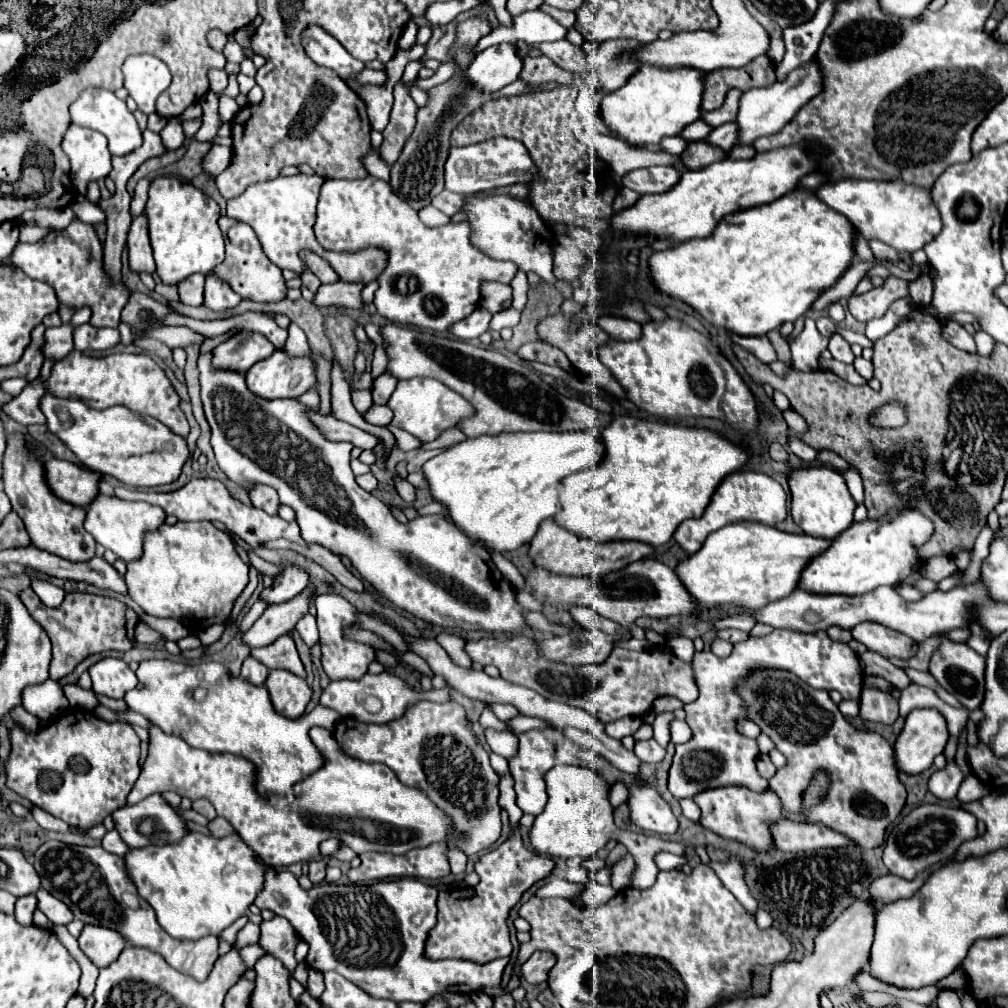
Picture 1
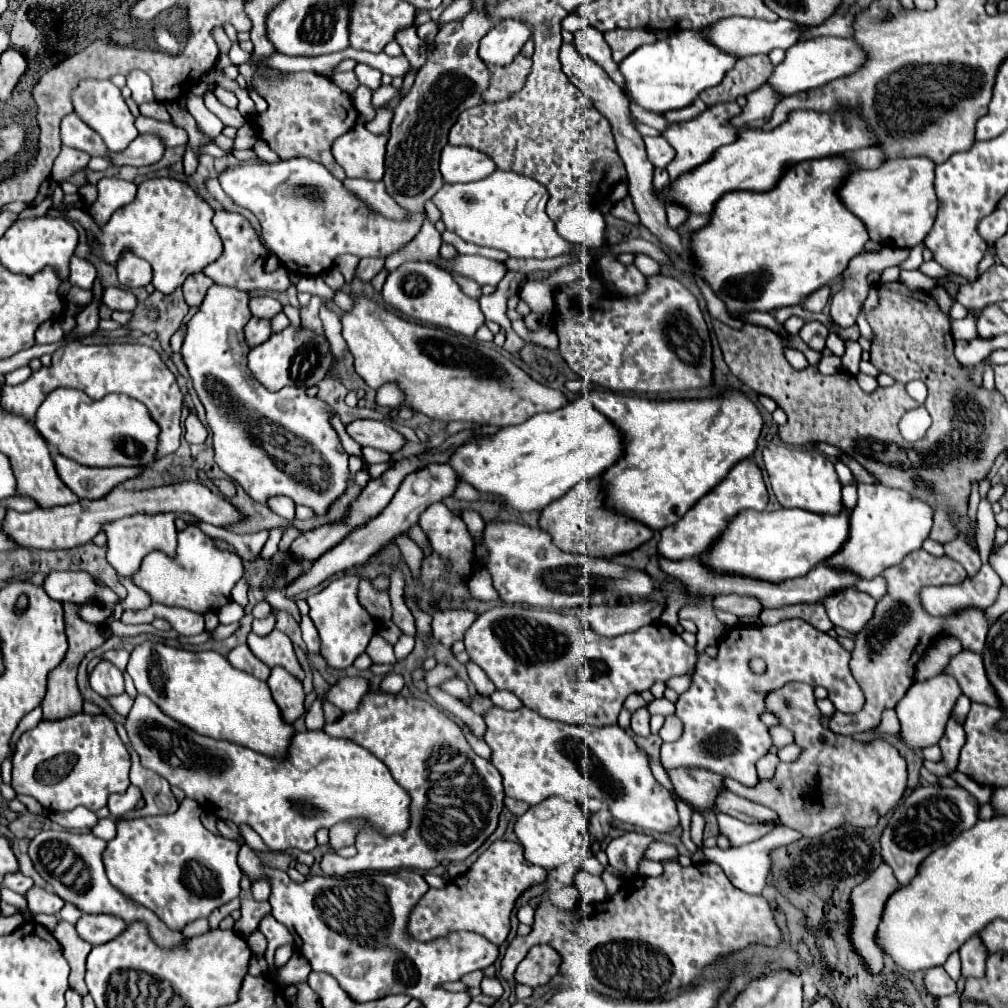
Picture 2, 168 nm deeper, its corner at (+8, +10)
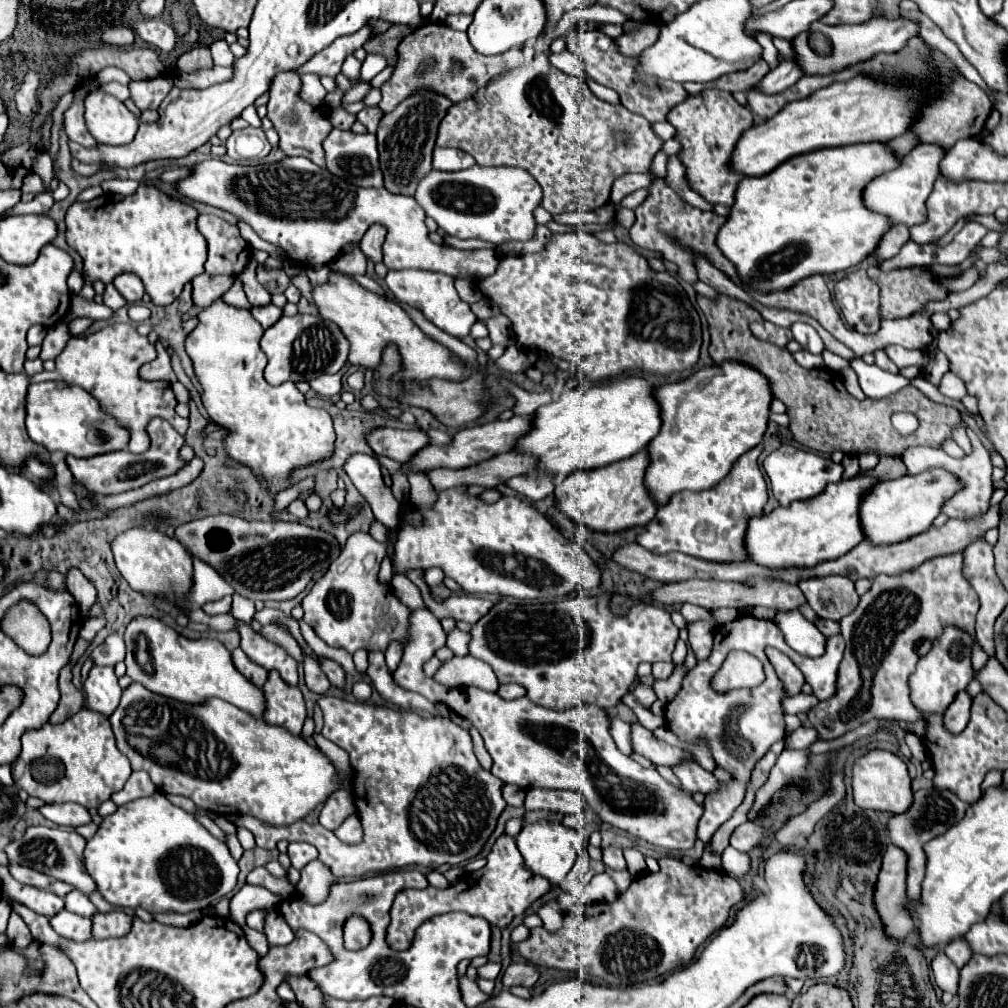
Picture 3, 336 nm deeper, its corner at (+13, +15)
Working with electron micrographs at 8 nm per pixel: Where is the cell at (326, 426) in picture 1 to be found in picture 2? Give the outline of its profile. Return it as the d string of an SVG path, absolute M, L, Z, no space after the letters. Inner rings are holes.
M356 420L350 426L346 426L346 432L360 446L372 446L388 454L402 450L402 446L406 444L406 438L400 432L378 420Z

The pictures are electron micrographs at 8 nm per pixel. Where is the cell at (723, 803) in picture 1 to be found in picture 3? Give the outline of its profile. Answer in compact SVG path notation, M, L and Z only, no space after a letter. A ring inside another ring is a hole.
M631 725L633 729L633 749L635 753L651 759L655 765L663 765L663 767L669 767L673 769L675 765L679 763L689 763L689 761L695 761L695 757L679 747L673 747L673 745L667 745L665 741L659 741L649 729L645 729L643 725Z

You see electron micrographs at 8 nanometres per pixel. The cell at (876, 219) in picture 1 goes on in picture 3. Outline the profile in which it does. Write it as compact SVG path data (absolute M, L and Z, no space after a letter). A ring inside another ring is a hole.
M921 143L917 145L911 153L907 153L899 167L893 171L887 171L875 179L869 181L869 185L863 189L863 203L867 209L885 215L891 225L905 225L905 227L913 227L913 225L921 225L923 221L927 221L927 207L925 201L933 189L933 183L939 177L939 161L943 159L945 151L939 145L931 145L931 143Z

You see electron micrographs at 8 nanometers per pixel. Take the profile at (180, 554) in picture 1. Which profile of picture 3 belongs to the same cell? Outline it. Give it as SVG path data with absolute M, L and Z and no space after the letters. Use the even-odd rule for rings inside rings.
M195 555L191 559L193 559L193 579L189 587L191 605L201 607L209 601L217 601L217 599L223 599L225 595L235 593L231 585L227 585L227 581L209 563L201 561Z

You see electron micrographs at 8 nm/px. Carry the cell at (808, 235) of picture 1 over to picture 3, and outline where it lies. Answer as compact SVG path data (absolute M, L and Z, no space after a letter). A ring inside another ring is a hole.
M859 143L803 153L783 161L777 169L763 177L745 177L735 191L735 203L731 205L731 213L719 229L715 243L735 265L741 285L757 293L787 291L811 275L845 271L861 263L889 229L887 217L865 209L861 191L867 181L879 173L895 169L897 163L899 159L883 143Z

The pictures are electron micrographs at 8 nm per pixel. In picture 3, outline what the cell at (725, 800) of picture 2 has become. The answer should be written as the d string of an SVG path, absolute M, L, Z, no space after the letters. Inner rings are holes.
M685 763L685 765L679 765L673 769L673 773L681 779L683 783L683 789L689 793L689 795L695 795L695 793L703 793L703 795L711 795L711 793L717 793L721 783L719 779L713 775L713 773L707 773L703 767L699 767L697 763Z

